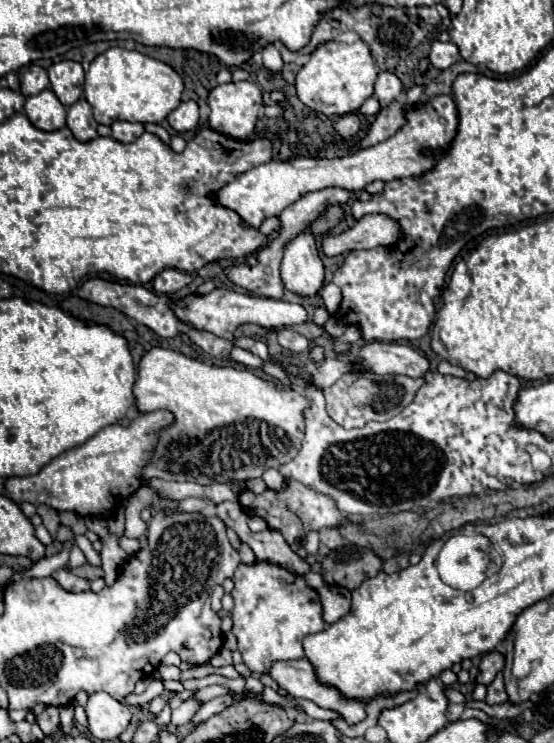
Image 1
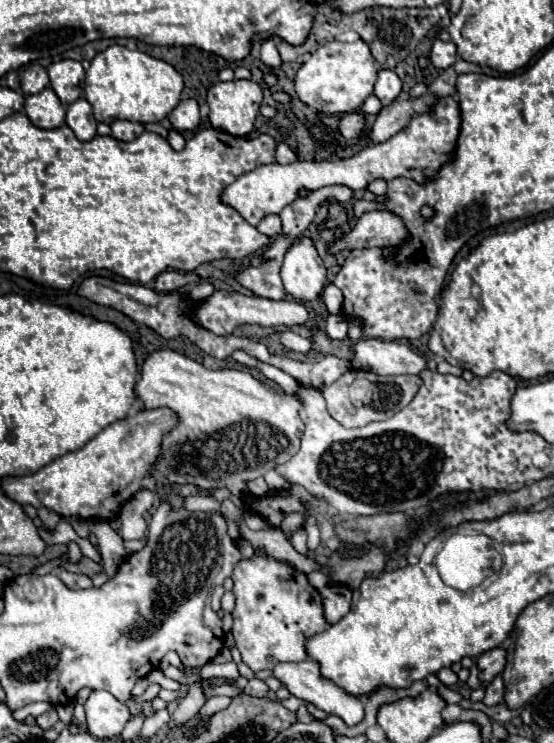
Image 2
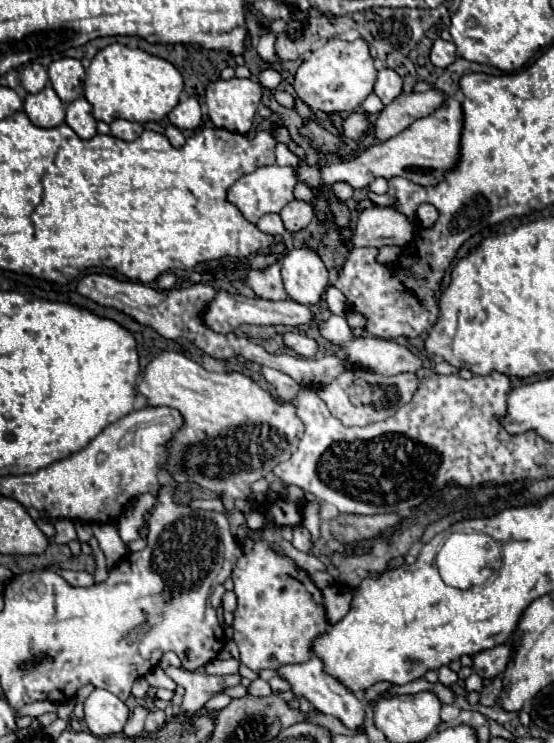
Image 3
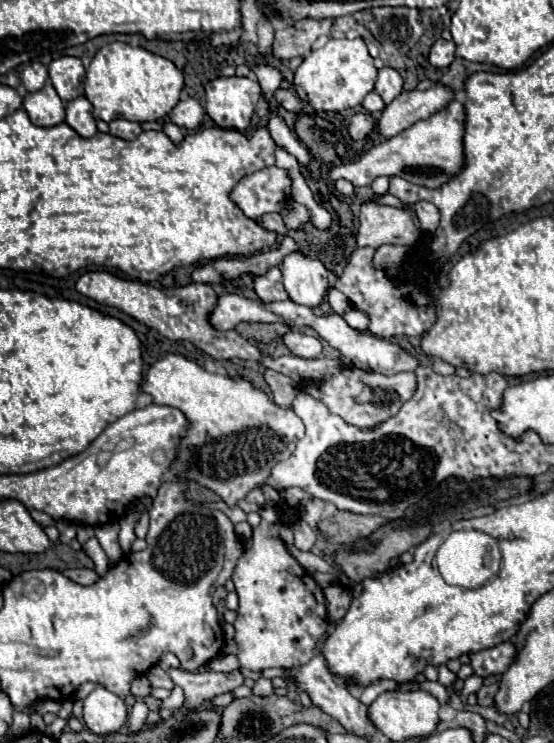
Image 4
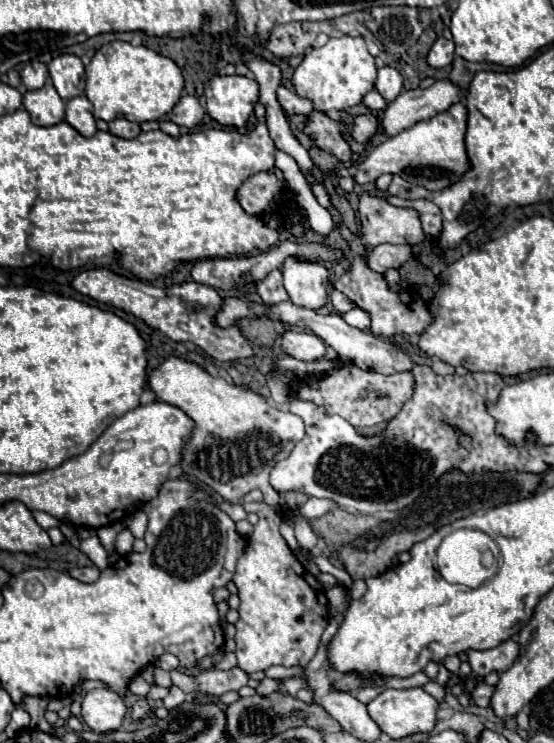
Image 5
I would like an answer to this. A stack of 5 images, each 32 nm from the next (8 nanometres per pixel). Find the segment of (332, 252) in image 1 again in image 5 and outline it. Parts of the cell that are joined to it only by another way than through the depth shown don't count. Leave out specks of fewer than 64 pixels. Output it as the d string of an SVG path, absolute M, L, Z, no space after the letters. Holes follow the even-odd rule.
M360 194L358 214L362 246L374 248L386 242L416 246L426 238L416 210L390 206L384 198Z

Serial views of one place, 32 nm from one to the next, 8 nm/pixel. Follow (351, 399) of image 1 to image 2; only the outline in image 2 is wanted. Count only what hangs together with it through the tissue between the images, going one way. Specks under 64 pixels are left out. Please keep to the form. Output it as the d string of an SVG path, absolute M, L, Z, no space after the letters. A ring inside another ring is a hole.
M348 370L342 374L332 386L322 388L322 396L326 398L328 412L334 420L338 420L344 428L366 426L374 420L388 420L404 406L412 402L418 388L422 384L420 376L378 376L374 372L364 370Z

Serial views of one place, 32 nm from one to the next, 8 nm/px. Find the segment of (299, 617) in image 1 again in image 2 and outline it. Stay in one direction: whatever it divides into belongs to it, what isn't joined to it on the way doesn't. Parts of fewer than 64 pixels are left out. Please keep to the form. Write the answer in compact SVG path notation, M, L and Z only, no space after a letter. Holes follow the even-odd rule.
M254 554L252 560L240 560L236 564L232 580L232 592L236 596L232 634L236 638L236 648L242 654L242 662L252 672L260 672L272 670L278 662L306 660L304 640L328 628L320 594L308 584L306 574L300 574L292 566L270 556Z

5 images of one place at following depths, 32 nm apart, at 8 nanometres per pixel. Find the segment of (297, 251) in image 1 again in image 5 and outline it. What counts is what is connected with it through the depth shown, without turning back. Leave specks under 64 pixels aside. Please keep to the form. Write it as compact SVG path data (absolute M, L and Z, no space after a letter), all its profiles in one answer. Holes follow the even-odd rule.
M290 256L280 270L284 276L284 288L296 306L316 310L326 304L330 282L328 270L320 262Z

